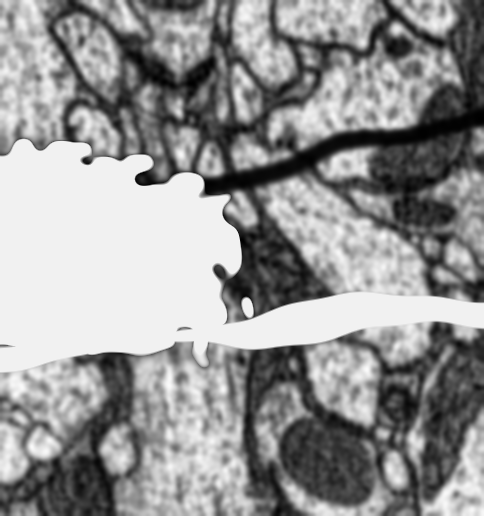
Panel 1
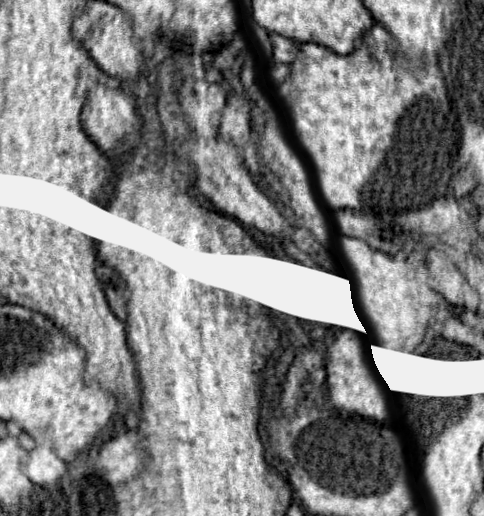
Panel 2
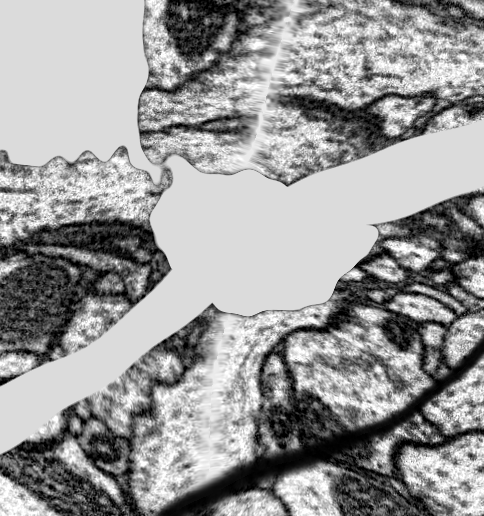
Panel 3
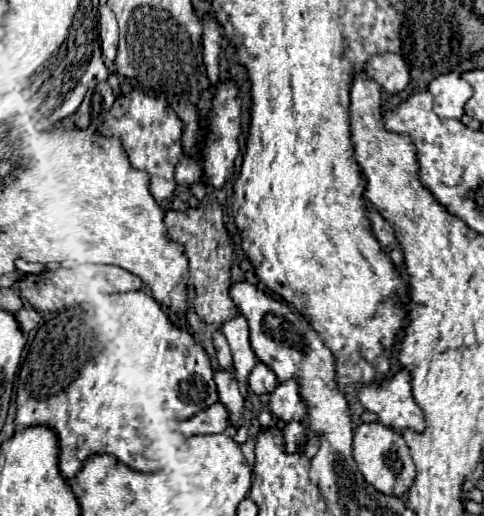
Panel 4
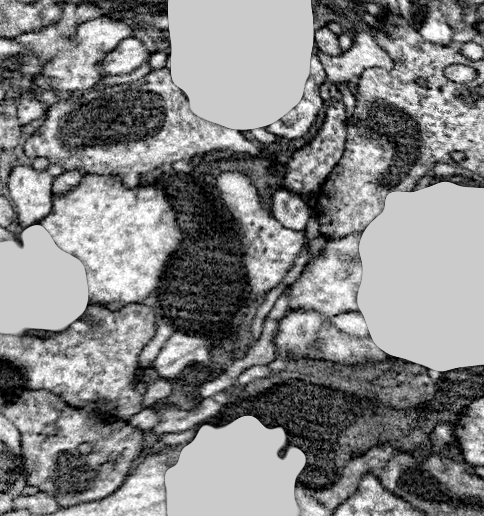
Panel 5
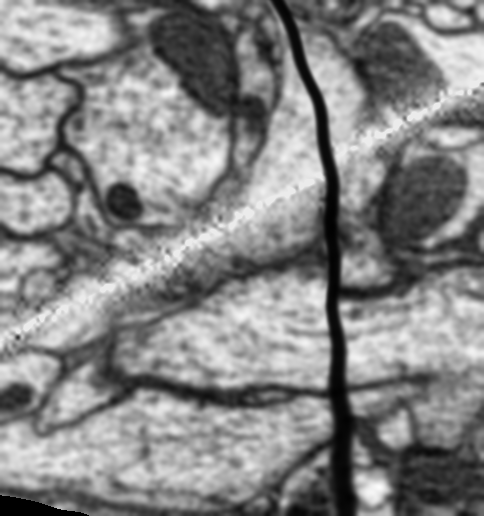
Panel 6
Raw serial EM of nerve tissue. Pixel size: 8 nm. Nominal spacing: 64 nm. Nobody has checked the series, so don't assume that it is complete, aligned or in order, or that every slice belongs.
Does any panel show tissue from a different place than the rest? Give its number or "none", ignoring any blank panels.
5

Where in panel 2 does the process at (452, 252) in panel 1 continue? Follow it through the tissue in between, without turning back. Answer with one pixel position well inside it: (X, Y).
(451, 284)

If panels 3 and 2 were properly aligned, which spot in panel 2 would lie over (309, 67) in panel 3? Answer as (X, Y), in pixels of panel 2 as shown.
(52, 242)

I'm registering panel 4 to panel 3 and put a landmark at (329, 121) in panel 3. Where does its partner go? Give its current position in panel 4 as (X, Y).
(381, 329)

